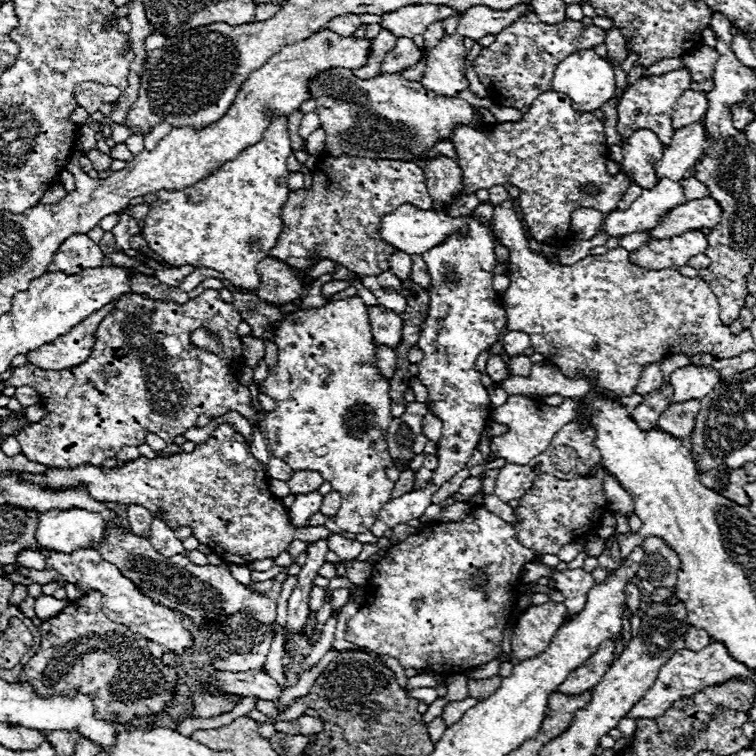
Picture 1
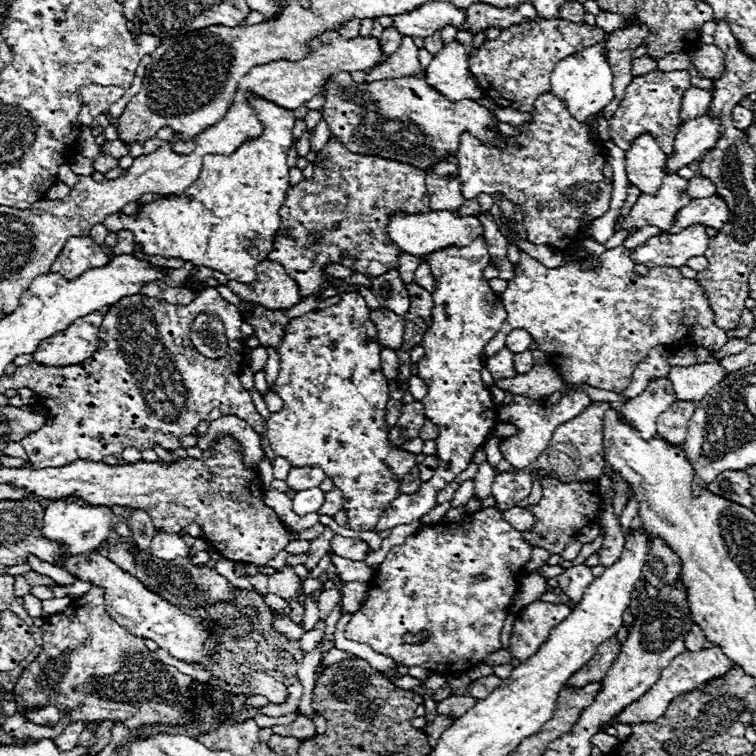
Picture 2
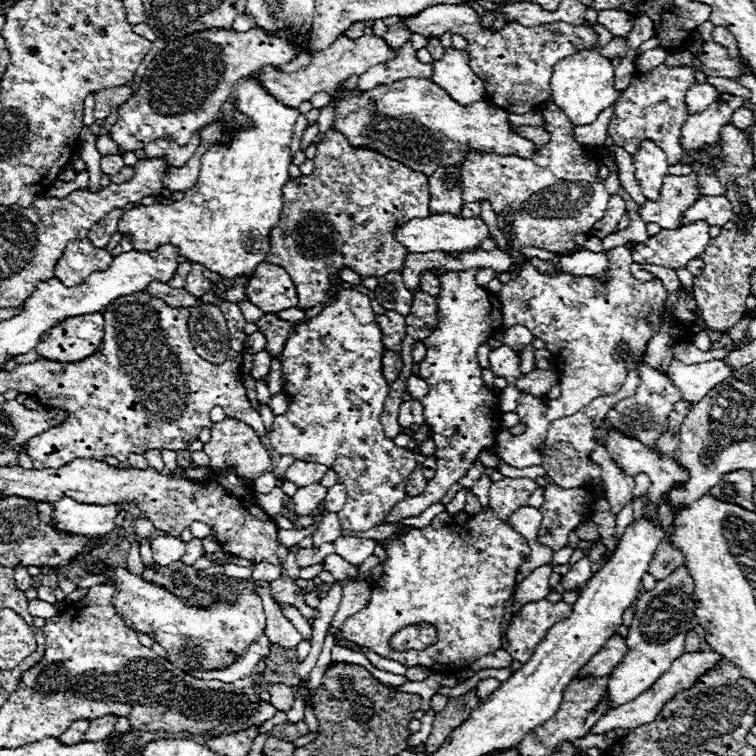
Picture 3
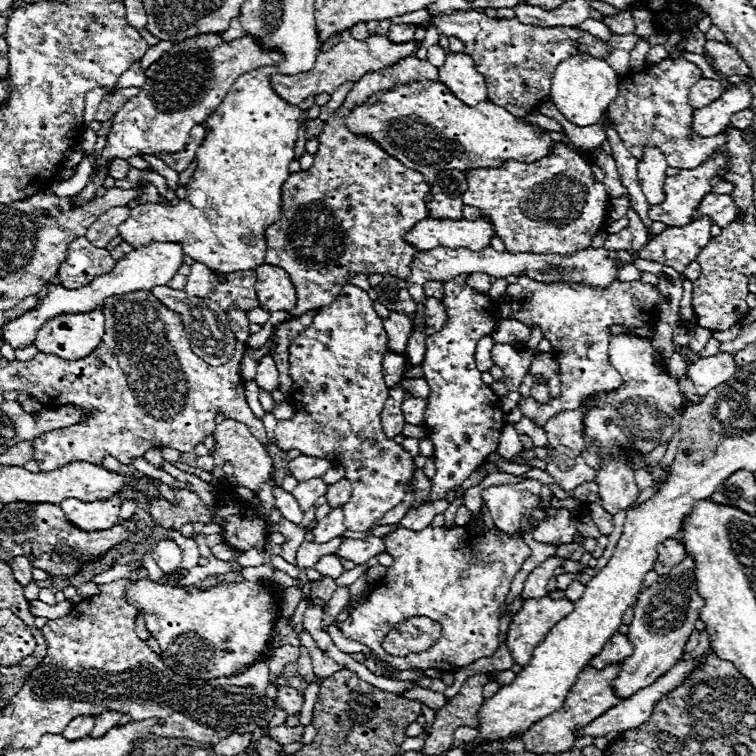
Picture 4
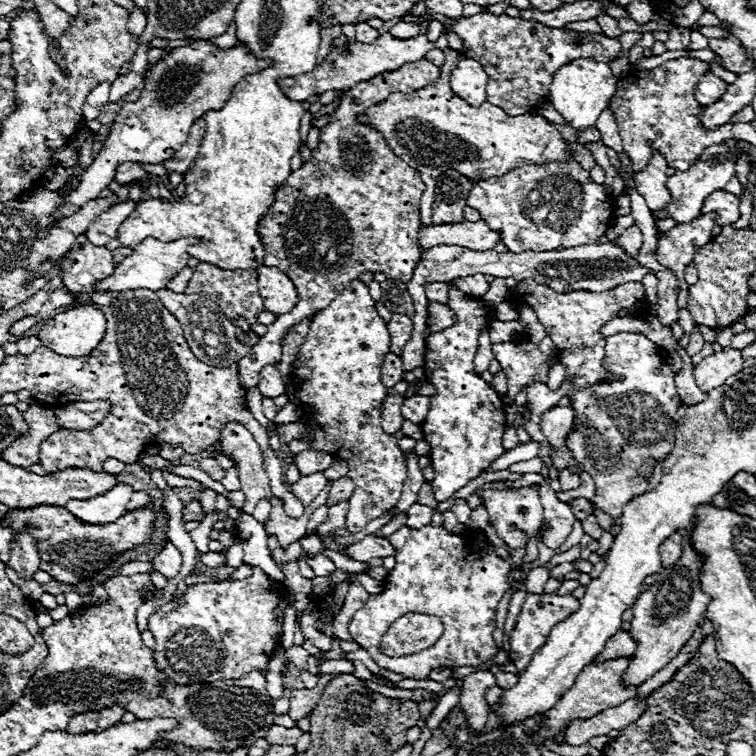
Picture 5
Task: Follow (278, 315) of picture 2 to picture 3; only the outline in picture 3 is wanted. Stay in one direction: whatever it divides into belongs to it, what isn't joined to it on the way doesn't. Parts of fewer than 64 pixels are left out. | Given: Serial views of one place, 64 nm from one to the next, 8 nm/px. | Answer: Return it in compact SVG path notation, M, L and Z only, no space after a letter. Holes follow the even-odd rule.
M264 314L264 318L260 318L256 322L256 326L258 326L258 332L262 332L264 338L266 338L266 350L272 356L282 358L284 342L288 340L294 324L290 324L286 320L280 320L276 314Z

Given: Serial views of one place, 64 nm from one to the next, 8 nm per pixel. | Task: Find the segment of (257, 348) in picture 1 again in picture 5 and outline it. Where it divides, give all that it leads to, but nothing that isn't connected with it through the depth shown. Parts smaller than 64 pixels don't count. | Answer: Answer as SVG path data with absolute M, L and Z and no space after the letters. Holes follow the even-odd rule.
M266 366L266 368L260 370L258 390L262 392L262 396L268 396L268 398L274 398L278 394L284 394L282 374L276 370L276 366Z

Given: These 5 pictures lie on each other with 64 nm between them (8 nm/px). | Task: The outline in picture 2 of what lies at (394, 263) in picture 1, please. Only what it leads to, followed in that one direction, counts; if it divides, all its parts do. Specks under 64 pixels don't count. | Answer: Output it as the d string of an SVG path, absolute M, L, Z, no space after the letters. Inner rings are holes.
M402 252L402 256L398 258L398 274L400 274L400 278L408 284L408 282L414 282L414 270L416 270L416 266L420 264L420 258L416 258L416 256L408 256L408 254L404 254Z

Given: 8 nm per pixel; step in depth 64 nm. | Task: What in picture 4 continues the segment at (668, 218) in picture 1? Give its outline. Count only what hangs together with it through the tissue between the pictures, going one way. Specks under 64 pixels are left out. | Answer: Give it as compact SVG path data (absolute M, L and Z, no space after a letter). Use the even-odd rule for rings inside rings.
M706 194L694 210L694 218L700 216L708 216L714 224L724 228L724 224L730 224L736 218L736 204L728 194Z

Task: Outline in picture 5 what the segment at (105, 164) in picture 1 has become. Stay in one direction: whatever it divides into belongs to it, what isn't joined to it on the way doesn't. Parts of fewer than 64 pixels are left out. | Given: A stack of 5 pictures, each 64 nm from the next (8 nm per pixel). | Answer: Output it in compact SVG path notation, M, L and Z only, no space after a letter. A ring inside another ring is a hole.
M124 162L124 164L118 164L118 168L116 168L116 174L114 174L114 180L118 182L118 184L128 184L128 182L132 182L132 180L136 180L136 178L142 178L146 172L138 166L138 164L128 164L128 162Z

